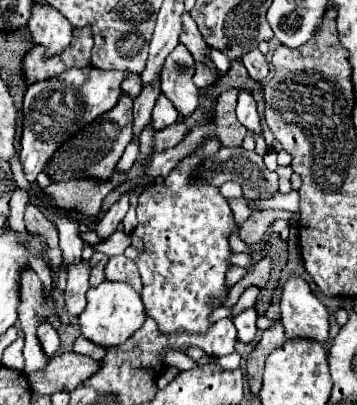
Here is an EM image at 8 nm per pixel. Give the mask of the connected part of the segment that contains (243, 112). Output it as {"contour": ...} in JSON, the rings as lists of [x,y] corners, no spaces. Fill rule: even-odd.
{"contour":[[[241,89],[239,91],[239,103],[237,103],[237,119],[239,123],[251,131],[251,133],[261,133],[261,117],[257,113],[257,105],[255,99],[251,95],[251,91]]]}

